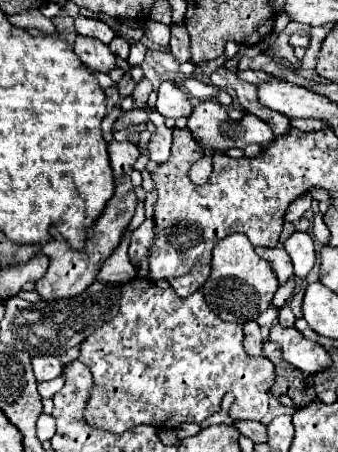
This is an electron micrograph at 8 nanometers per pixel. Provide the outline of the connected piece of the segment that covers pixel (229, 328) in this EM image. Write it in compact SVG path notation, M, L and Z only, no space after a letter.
M136 277L120 287L118 315L98 327L80 343L80 357L88 365L94 387L88 395L84 419L88 425L112 433L124 433L136 425L152 425L156 429L174 429L190 419L202 423L220 411L226 393L234 395L230 417L236 421L260 421L268 413L268 391L274 383L274 365L266 357L248 357L242 349L242 325L218 319L204 303L202 293L178 297L176 291L158 289L154 281Z

